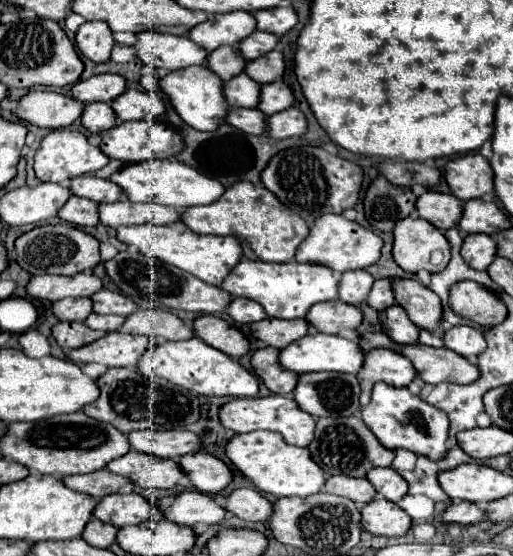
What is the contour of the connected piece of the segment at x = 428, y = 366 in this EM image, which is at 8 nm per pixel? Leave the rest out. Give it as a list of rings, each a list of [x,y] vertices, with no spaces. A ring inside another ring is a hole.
[[[364,333],[360,341],[362,349],[376,349],[386,347],[398,353],[404,353],[416,367],[418,375],[424,383],[474,383],[480,379],[480,369],[476,363],[470,363],[466,357],[450,351],[448,347],[434,349],[420,343],[414,345],[398,345],[386,337],[386,333]],[[368,341],[368,345],[366,345]]]

